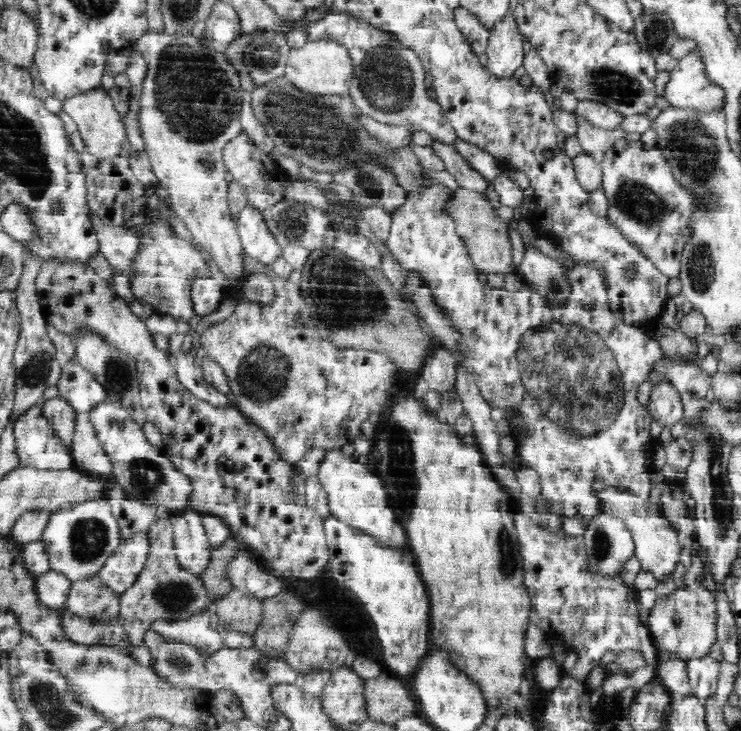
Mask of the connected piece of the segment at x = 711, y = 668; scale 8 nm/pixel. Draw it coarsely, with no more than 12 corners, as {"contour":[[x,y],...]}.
{"contour":[[709,656],[685,661],[694,698],[715,696],[722,669]]}

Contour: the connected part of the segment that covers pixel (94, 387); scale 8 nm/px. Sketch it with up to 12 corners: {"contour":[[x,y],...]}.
{"contour":[[79,363],[63,365],[56,386],[76,414],[106,398]]}

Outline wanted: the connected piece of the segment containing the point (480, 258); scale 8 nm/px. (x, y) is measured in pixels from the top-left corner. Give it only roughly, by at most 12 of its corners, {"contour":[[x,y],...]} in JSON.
{"contour":[[460,188],[456,231],[480,272],[518,273],[510,235],[485,195]]}

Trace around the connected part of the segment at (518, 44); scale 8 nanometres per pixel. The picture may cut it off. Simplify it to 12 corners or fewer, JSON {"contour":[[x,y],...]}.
{"contour":[[510,16],[489,29],[487,69],[512,77],[523,65],[520,29]]}

